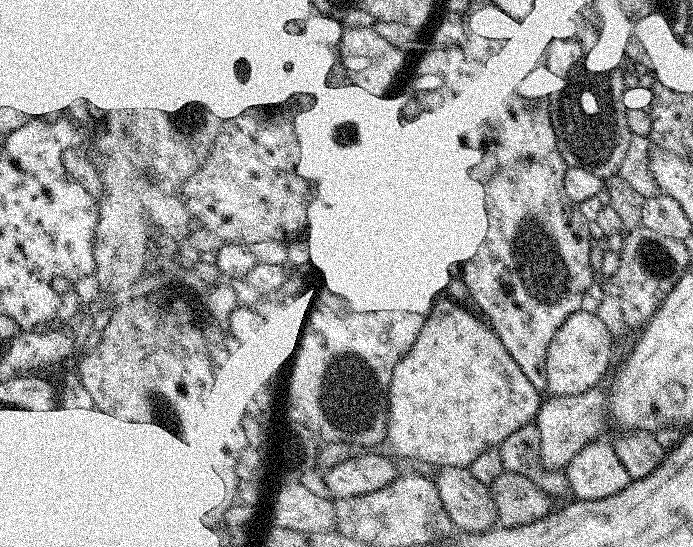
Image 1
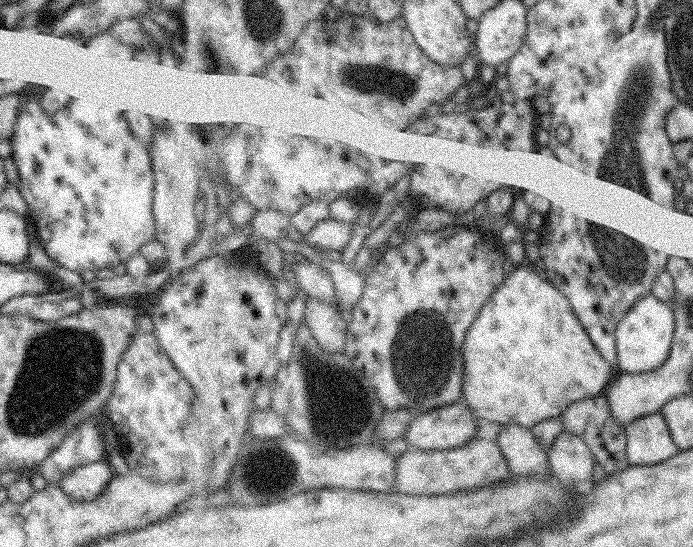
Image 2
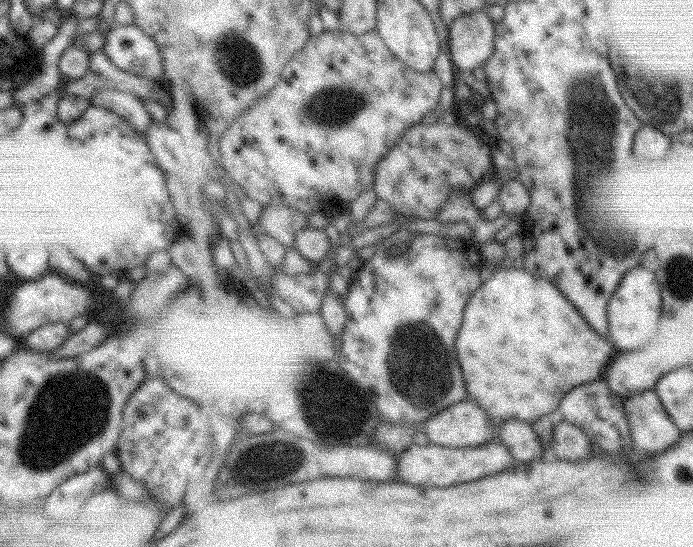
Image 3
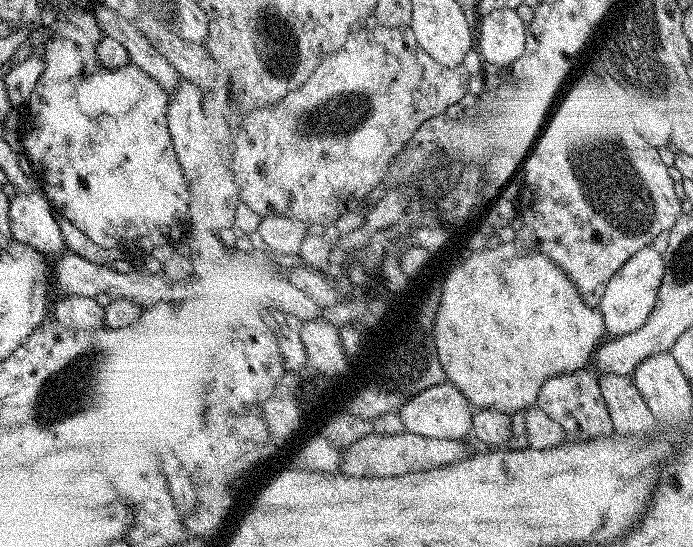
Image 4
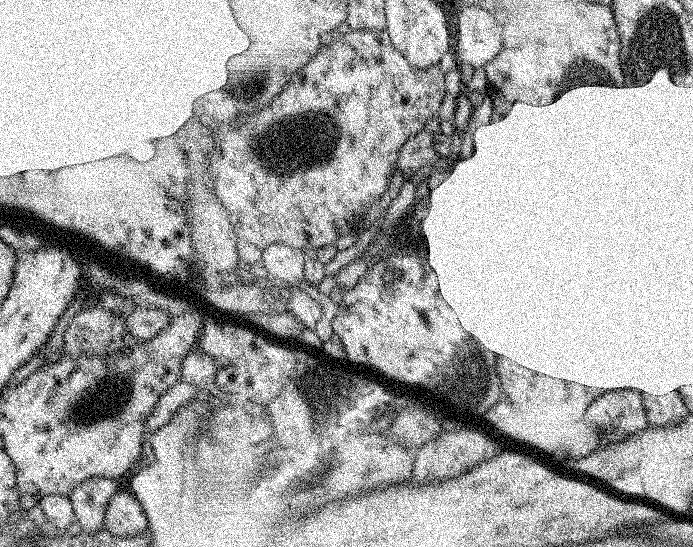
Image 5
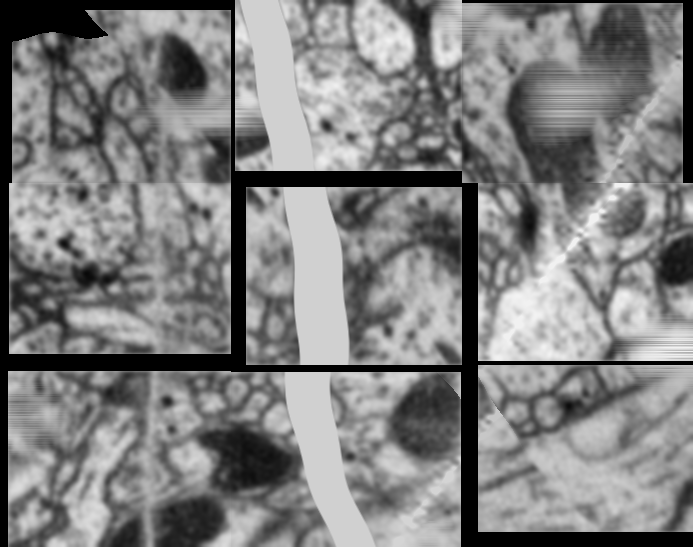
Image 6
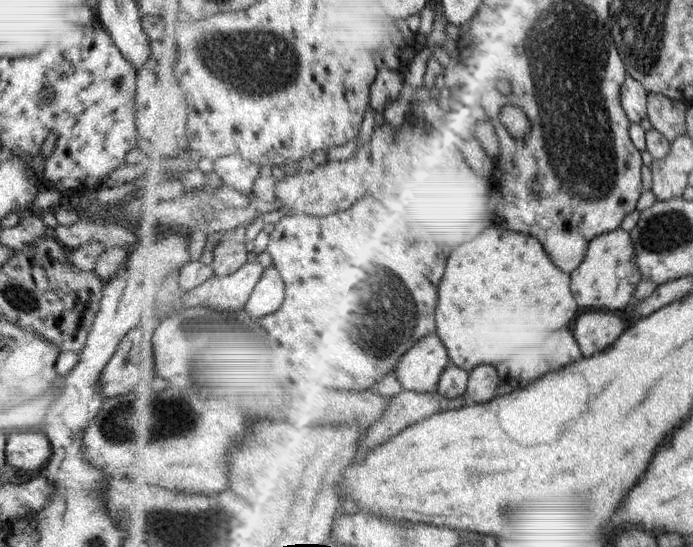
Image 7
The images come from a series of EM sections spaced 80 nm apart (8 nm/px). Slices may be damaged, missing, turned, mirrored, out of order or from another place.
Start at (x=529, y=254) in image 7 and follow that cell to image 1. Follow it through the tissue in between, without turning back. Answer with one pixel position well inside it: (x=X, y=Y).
(x=456, y=398)

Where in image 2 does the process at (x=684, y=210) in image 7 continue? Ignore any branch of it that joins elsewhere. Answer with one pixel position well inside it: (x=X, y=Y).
(x=637, y=395)

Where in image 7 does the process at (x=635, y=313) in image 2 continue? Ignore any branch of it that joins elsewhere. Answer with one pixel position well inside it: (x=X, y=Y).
(x=606, y=279)

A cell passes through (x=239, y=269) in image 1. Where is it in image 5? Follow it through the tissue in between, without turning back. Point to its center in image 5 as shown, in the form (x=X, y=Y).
(x=287, y=264)

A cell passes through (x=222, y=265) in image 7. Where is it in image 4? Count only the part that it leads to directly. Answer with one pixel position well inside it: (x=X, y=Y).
(x=327, y=357)

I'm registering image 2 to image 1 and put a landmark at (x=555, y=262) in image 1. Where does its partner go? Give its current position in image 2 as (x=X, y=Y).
(x=627, y=241)

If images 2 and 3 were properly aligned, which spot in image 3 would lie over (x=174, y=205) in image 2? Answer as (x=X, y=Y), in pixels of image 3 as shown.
(x=189, y=201)

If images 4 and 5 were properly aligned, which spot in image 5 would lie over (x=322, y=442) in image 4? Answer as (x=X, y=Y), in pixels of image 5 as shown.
(x=405, y=439)

